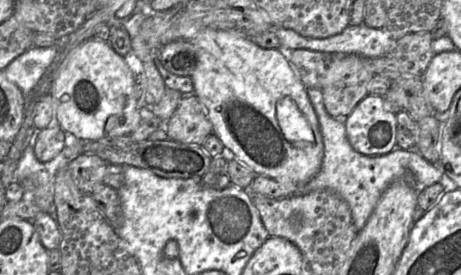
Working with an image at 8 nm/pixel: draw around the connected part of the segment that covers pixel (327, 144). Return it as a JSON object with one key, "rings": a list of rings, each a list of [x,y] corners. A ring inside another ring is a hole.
{"rings":[[[307,88],[307,94],[319,121],[323,138],[324,157],[319,173],[309,182],[296,184],[299,196],[316,190],[329,189],[341,196],[349,205],[356,231],[362,230],[374,211],[385,190],[396,180],[405,176],[413,176],[417,183],[426,188],[439,183],[444,173],[440,164],[432,164],[425,160],[416,150],[395,148],[388,154],[368,156],[357,152],[346,135],[343,119],[332,117],[326,110],[322,90]]]}

